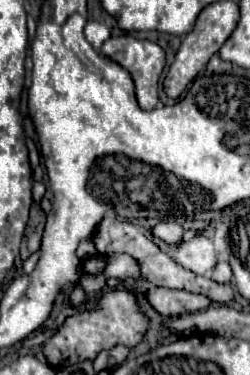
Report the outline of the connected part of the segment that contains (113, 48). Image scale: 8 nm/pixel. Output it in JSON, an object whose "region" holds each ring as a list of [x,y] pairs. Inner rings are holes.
{"region":[[[119,36],[109,38],[101,46],[101,52],[131,72],[139,106],[143,110],[153,110],[159,100],[157,84],[165,66],[163,50],[149,40]]]}

